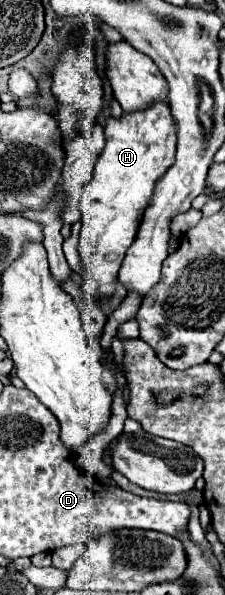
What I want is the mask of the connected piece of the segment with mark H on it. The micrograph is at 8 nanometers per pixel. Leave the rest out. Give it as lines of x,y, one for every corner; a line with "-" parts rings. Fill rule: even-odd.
158,100
156,104
148,106
146,110
140,112
130,112
122,114
120,118
108,116
106,126
104,126
104,136
106,136
106,146
96,158
96,168
90,184
84,186
82,190
82,202
80,202
80,212
82,212
82,232
80,232
80,256
82,264
86,270
84,276
84,292
88,296
88,302
96,302
102,298
110,298
114,294
114,278
118,274
118,268
124,260
126,250
134,242
140,216
150,204
150,196
154,190
154,182
166,172
168,164
174,162
174,152
176,152
176,122
172,116
172,110
168,104

